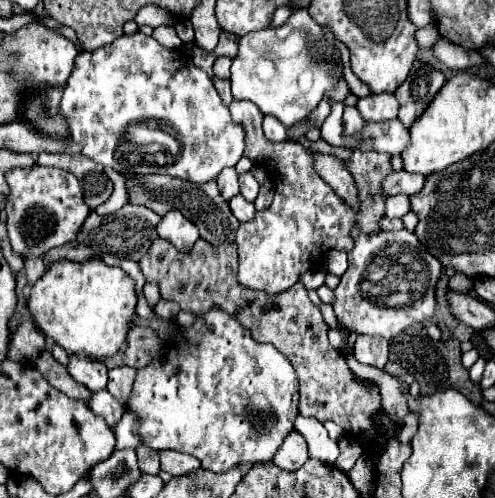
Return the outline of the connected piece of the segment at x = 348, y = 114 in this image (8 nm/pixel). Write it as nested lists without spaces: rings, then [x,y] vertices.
[[[345,108],[345,114],[343,114],[343,134],[345,136],[353,136],[353,134],[361,132],[363,126],[365,126],[365,120],[357,112],[357,108]]]

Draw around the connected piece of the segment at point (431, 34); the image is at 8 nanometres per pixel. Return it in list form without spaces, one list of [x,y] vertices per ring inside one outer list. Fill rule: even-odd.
[[[427,24],[425,28],[415,32],[415,42],[419,48],[431,48],[437,40],[439,40],[439,34],[437,34],[437,28],[433,24]]]

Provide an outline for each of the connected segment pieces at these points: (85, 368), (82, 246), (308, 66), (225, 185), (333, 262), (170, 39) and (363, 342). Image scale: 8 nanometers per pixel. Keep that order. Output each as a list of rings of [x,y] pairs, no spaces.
[[[69,356],[67,364],[69,374],[83,386],[87,386],[91,392],[103,390],[107,386],[107,368],[99,360],[89,360],[89,358],[77,358]]]
[[[125,204],[119,212],[107,214],[107,216],[99,216],[95,210],[89,212],[83,228],[77,232],[75,240],[47,250],[41,260],[45,262],[45,268],[49,268],[53,262],[57,260],[71,260],[71,262],[85,262],[91,258],[103,258],[105,254],[113,254],[119,258],[129,258],[129,260],[139,260],[151,246],[151,240],[157,238],[157,222],[161,220],[159,214],[151,212],[145,206],[135,206],[135,204]]]
[[[307,8],[295,10],[283,26],[249,32],[241,38],[241,44],[261,44],[261,48],[241,46],[233,58],[229,78],[233,98],[253,102],[263,114],[279,118],[287,128],[301,121],[319,104],[323,94],[337,82],[337,72],[341,72],[339,66],[319,56],[321,26],[309,16]]]
[[[225,168],[221,174],[219,174],[219,190],[221,190],[221,196],[225,200],[231,200],[235,194],[239,194],[239,184],[237,184],[237,172],[235,168]]]
[[[329,252],[327,254],[327,264],[325,268],[335,274],[335,276],[341,276],[345,270],[347,270],[347,254],[345,252]]]
[[[159,26],[159,28],[155,28],[153,38],[155,38],[161,46],[165,46],[165,48],[169,48],[169,50],[177,50],[177,48],[183,46],[183,42],[179,40],[179,36],[177,36],[177,32],[175,32],[173,26]]]
[[[357,336],[353,350],[355,350],[355,358],[361,364],[385,368],[389,354],[389,340],[383,340],[379,336]]]

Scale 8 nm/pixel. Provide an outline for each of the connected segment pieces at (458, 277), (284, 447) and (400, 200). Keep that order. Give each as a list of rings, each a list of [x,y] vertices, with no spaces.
[[[455,274],[455,276],[449,280],[449,288],[455,290],[455,292],[463,292],[463,294],[467,294],[467,296],[473,296],[473,292],[475,292],[471,280],[469,280],[467,276],[463,276],[463,274]]]
[[[291,432],[285,442],[281,444],[281,448],[277,450],[273,462],[283,468],[283,470],[299,470],[305,462],[309,460],[309,448],[307,448],[307,442],[303,440],[303,436],[299,436],[299,432]]]
[[[391,196],[387,200],[387,216],[389,218],[403,218],[411,210],[411,202],[407,196]]]

